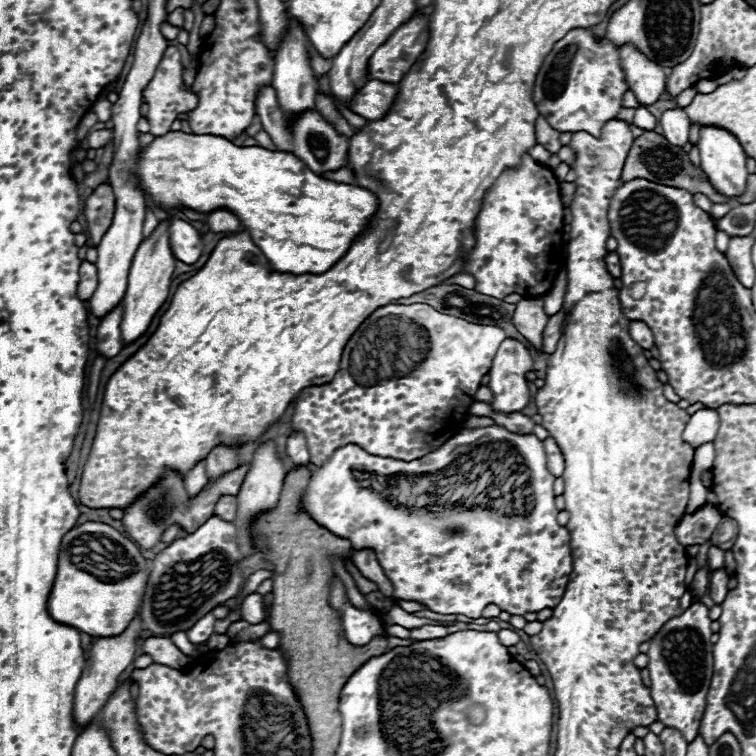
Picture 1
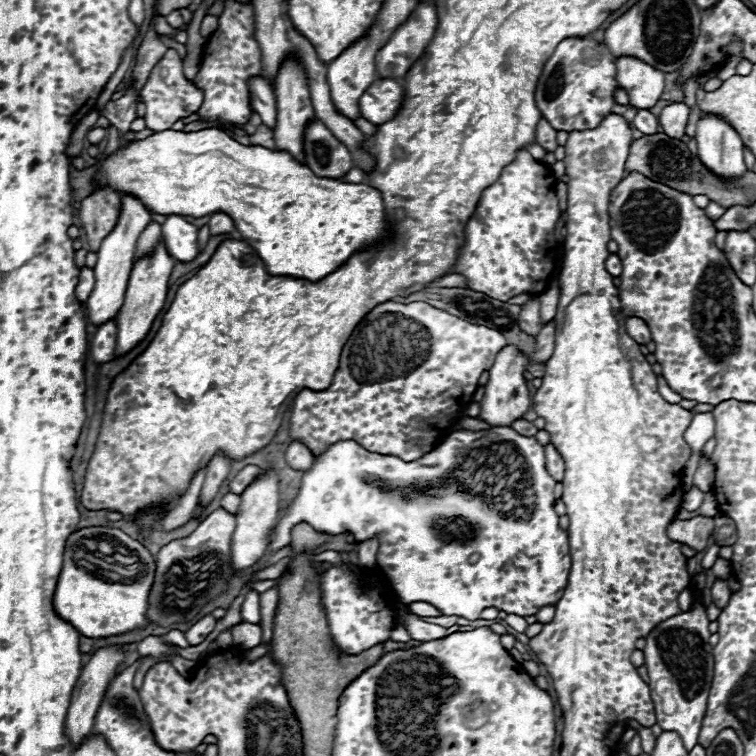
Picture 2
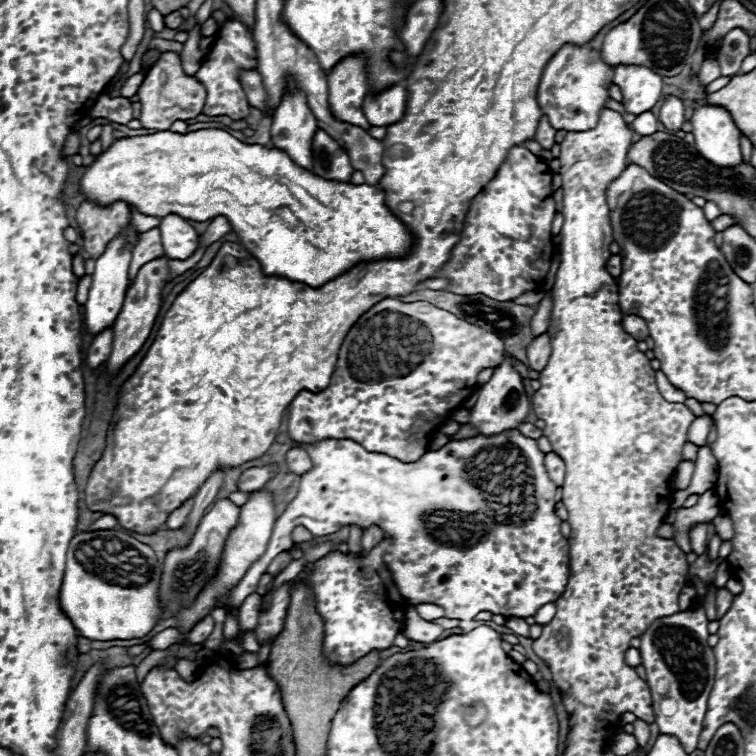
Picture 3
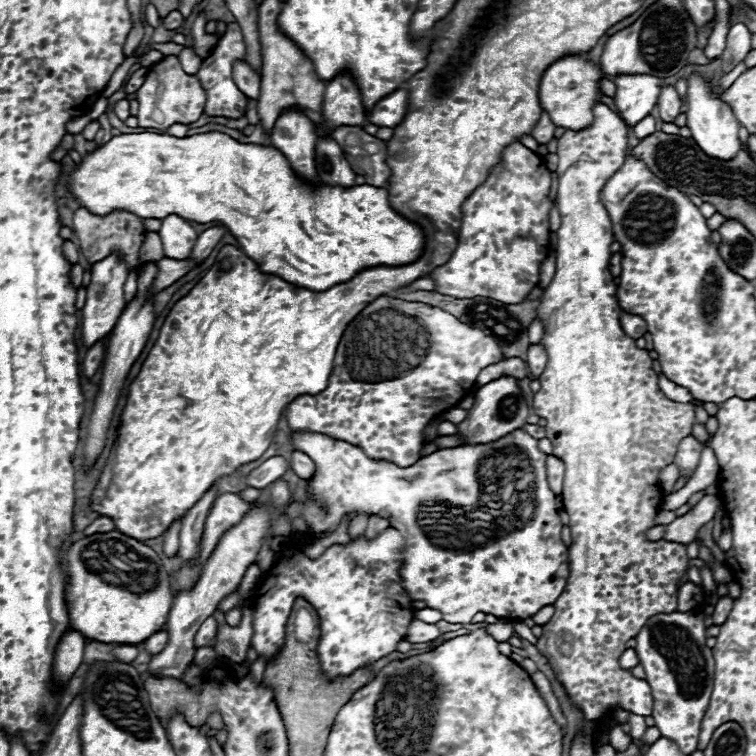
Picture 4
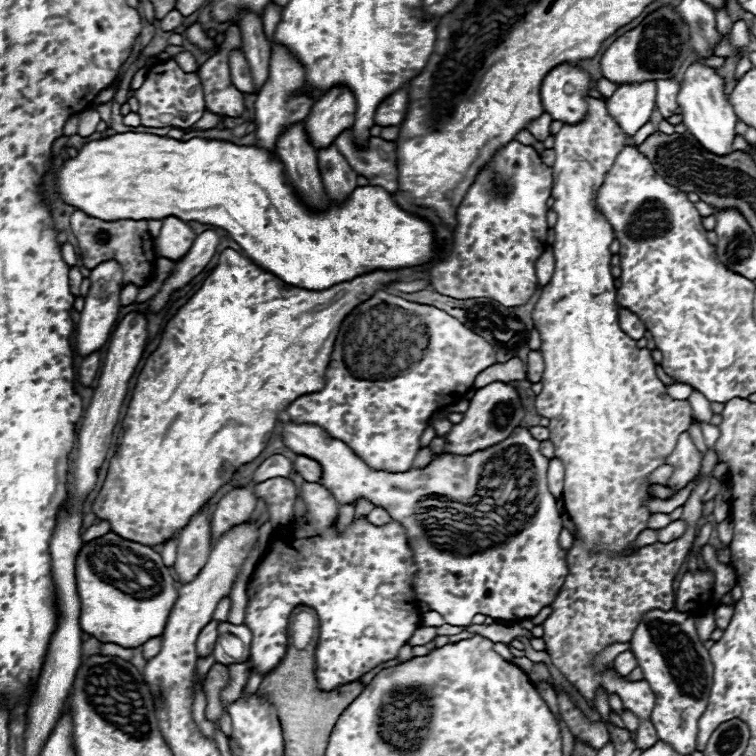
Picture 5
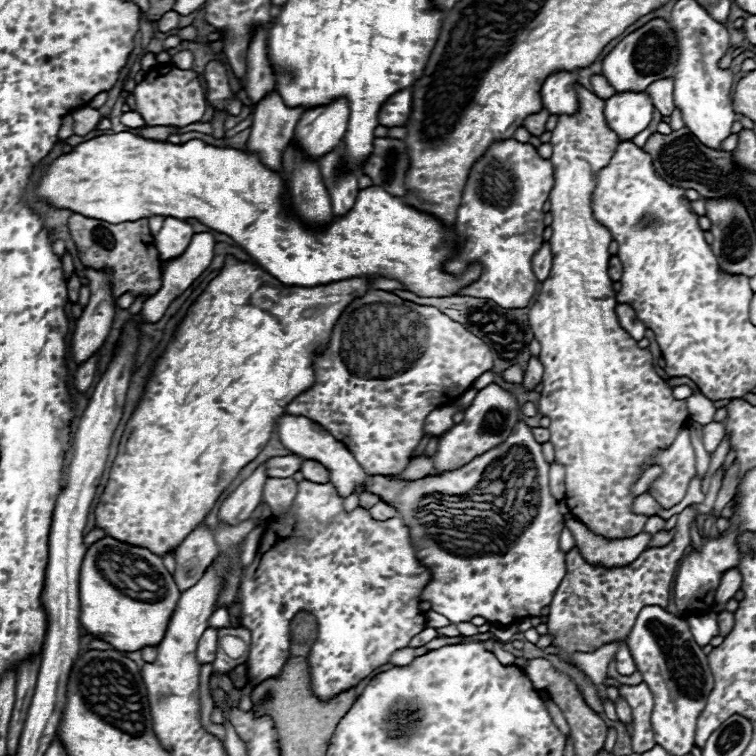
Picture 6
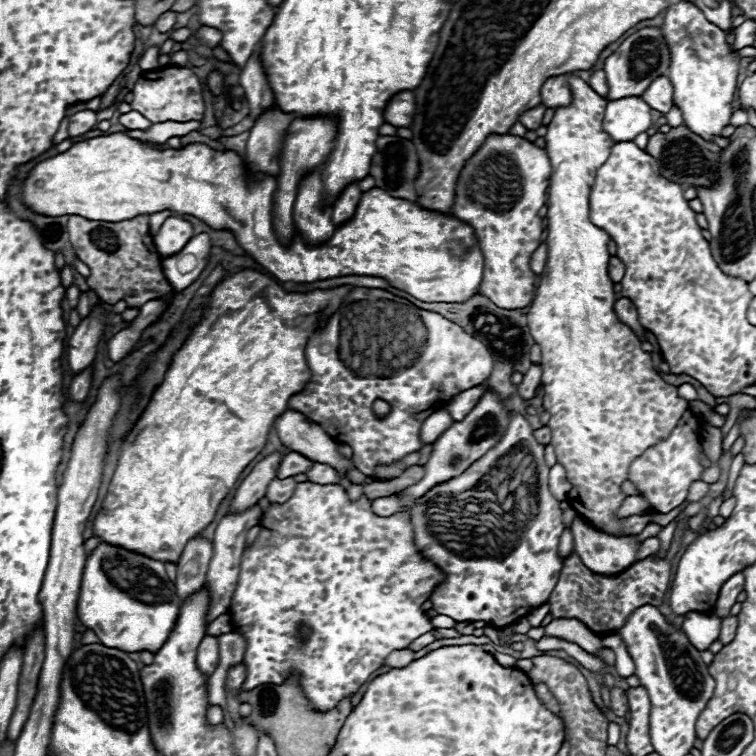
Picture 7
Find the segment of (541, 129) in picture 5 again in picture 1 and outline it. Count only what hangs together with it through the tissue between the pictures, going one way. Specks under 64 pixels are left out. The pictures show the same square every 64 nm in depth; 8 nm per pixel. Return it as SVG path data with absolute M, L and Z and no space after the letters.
M542 116L536 118L536 142L542 144L542 146L544 146L546 150L550 150L552 154L556 154L556 152L562 148L562 144L560 144L560 132L554 130L554 128L546 122L546 118L542 118Z

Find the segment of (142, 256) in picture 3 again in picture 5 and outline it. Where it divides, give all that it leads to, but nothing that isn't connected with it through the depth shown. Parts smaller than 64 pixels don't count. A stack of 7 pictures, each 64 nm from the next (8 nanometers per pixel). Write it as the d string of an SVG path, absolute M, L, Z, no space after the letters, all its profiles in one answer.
M126 284L126 286L122 288L122 294L120 294L120 302L122 302L122 306L128 306L128 304L136 302L138 290L140 290L140 288L134 286L134 284Z

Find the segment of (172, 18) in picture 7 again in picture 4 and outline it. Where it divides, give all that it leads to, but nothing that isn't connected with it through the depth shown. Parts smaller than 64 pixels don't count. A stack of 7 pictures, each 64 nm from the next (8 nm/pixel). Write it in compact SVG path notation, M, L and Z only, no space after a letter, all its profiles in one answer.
M174 10L174 12L170 12L166 18L162 18L162 26L168 28L168 30L174 30L174 28L182 26L182 22L184 22L184 16L182 16L178 10Z

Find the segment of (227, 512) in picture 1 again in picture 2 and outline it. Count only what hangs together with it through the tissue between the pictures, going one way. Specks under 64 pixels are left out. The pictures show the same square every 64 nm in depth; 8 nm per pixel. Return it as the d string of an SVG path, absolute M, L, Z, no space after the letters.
M228 492L228 494L224 494L224 496L222 496L222 500L220 500L220 506L222 506L226 512L234 514L234 512L238 510L238 506L240 506L240 496L238 496L238 494L232 494L232 492Z

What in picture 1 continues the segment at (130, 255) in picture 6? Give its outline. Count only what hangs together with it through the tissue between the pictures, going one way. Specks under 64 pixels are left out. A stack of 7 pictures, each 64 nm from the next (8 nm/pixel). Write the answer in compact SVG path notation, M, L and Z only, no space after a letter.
M100 184L88 198L84 204L84 216L86 216L86 228L88 228L88 236L92 238L94 244L98 244L104 236L104 232L110 228L112 224L112 216L114 216L114 192L108 184Z

